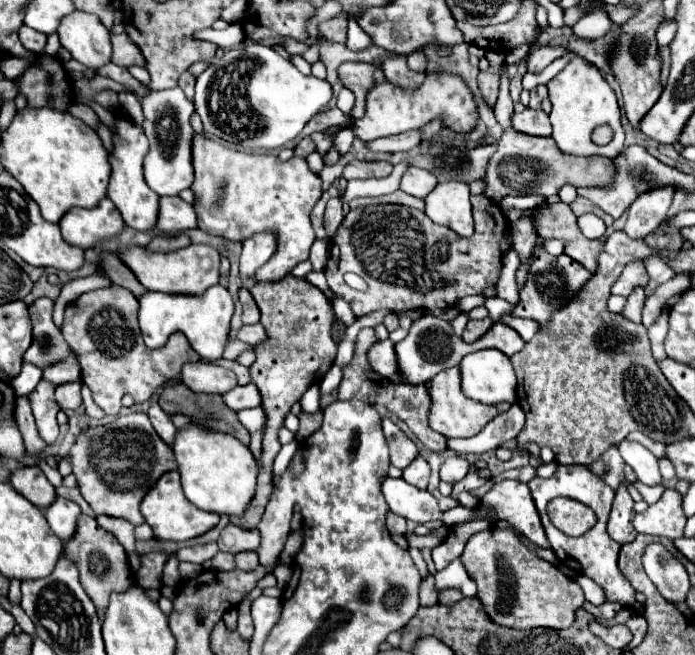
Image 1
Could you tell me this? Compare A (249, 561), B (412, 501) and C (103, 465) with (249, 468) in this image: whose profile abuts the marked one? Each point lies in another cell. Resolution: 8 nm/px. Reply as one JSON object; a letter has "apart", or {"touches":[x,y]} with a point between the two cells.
{"A":"apart","B":"apart","C":{"touches":[174,457]}}

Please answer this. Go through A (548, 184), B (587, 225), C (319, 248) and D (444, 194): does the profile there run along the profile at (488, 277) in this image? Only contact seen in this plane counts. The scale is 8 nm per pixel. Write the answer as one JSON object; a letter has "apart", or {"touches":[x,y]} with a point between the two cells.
{"A":{"touches":[491,200]},"B":"apart","C":{"touches":[328,255]},"D":{"touches":[451,228]}}

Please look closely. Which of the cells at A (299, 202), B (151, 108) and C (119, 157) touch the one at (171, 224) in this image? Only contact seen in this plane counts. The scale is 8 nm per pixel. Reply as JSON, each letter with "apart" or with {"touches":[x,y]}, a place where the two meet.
{"A":{"touches":[195,214]},"B":{"touches":[169,196]},"C":{"touches":[158,212]}}

